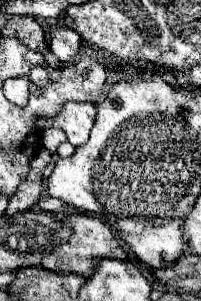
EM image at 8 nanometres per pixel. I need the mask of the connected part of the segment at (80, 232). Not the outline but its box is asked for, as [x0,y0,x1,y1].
[42,214,128,274]

